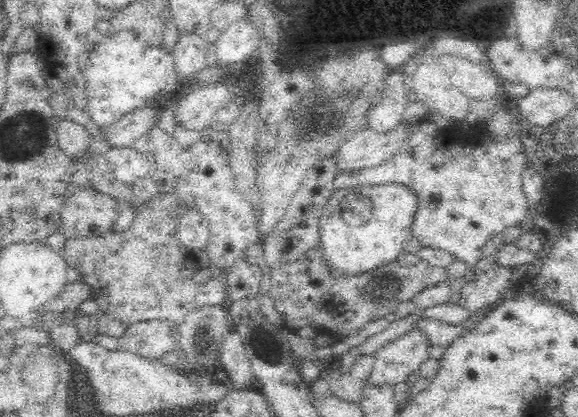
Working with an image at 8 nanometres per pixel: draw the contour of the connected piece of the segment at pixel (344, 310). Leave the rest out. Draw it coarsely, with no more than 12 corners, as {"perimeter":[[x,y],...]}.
{"perimeter":[[318,248],[271,269],[292,331],[356,334],[441,281],[446,269],[401,252],[354,278]]}

